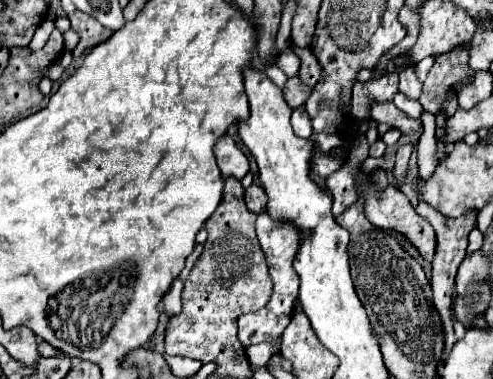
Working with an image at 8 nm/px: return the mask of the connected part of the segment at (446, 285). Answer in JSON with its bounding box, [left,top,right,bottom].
[416,199,476,353]

